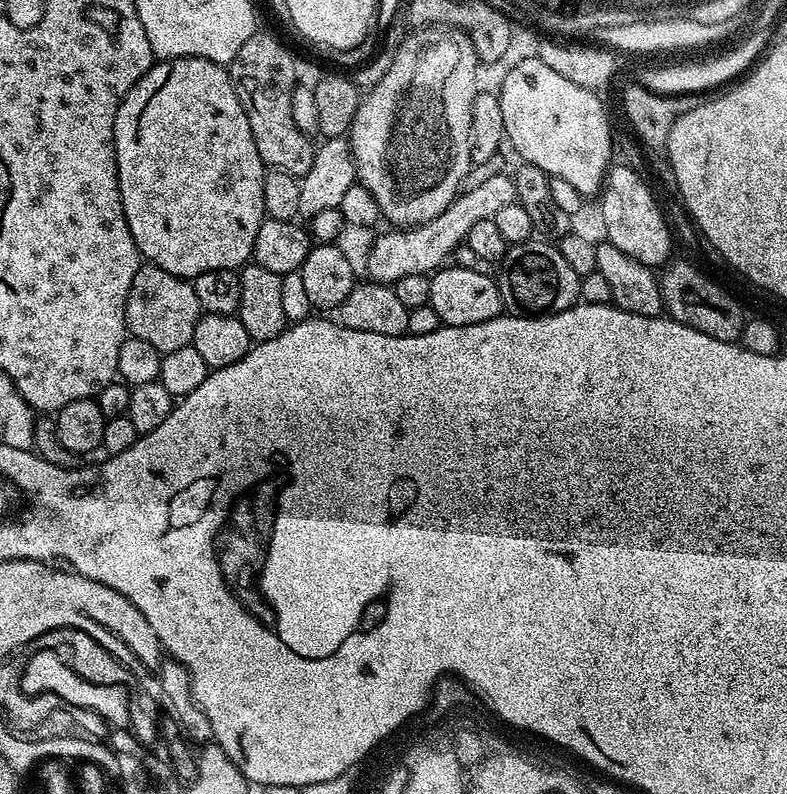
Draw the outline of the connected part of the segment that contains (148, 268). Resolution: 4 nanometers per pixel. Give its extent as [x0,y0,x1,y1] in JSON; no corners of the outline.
[124,263,201,354]

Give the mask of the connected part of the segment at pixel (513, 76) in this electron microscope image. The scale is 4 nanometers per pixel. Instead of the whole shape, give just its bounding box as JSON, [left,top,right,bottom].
[498,54,614,198]

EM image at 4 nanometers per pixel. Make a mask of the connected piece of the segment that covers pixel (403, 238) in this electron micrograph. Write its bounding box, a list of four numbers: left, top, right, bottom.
[368,174,517,285]

